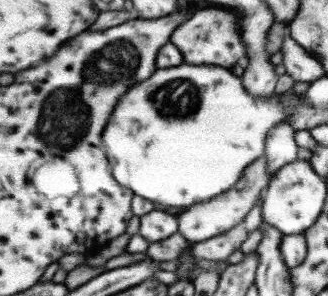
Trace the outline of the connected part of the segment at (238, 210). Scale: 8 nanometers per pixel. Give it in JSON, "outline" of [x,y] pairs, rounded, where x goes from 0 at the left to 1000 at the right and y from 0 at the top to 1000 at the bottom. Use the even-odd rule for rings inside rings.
{"outline":[[[802,527],[771,547],[753,574],[747,574],[744,598],[710,628],[710,639],[665,659],[640,679],[585,693],[582,703],[555,709],[546,740],[546,791],[552,791],[573,821],[616,821],[634,814],[649,801],[683,794],[692,780],[713,774],[723,760],[741,750],[753,726],[780,699],[784,679],[802,645],[826,618],[826,598],[814,591],[814,537]]]}

